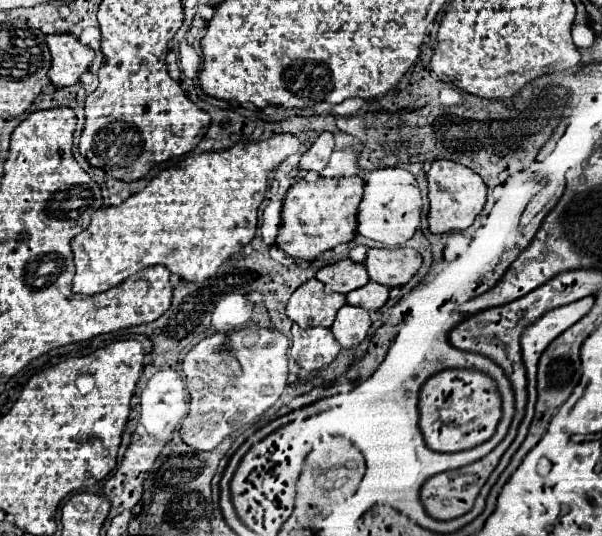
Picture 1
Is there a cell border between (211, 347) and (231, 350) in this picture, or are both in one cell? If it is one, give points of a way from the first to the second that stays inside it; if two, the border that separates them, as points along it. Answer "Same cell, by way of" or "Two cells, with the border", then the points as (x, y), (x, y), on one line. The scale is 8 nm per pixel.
Same cell, by way of (221, 348)

